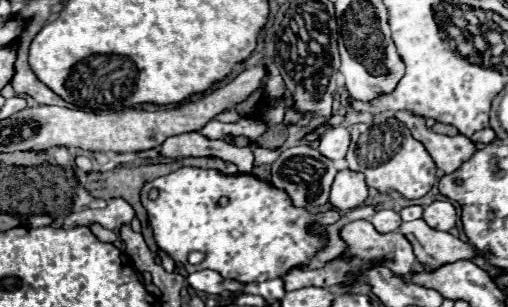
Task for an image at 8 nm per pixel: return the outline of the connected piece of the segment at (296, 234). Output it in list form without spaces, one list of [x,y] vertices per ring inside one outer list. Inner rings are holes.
[[[178,168],[146,182],[140,190],[140,202],[148,212],[156,244],[176,264],[182,264],[186,272],[210,268],[242,284],[272,280],[292,268],[306,268],[326,246],[326,236],[314,230],[340,218],[334,208],[318,213],[321,216],[296,208],[280,188],[272,188],[270,182],[254,174],[228,176],[212,168]],[[222,196],[230,200],[224,208],[218,206]],[[194,250],[204,254],[198,266],[188,264],[188,254]]]

